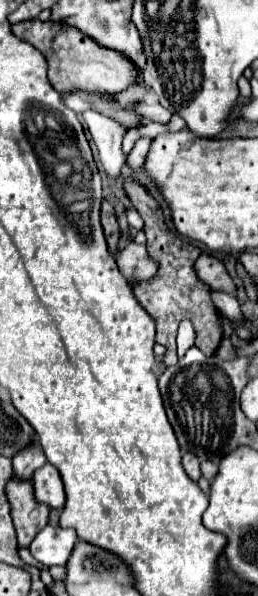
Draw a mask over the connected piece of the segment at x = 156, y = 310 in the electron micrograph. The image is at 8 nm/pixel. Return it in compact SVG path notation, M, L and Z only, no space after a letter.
M125 178L123 190L145 222L143 232L147 234L147 254L159 264L159 272L151 280L133 284L135 298L157 320L157 342L163 344L167 350L173 350L177 326L181 320L187 318L187 320L191 320L196 331L195 346L205 356L213 356L221 344L223 328L221 328L221 316L211 298L211 288L199 280L199 276L193 268L201 250L197 246L185 244L175 232L171 232L167 228L159 202L151 196L151 192L141 182L137 182L135 178Z

